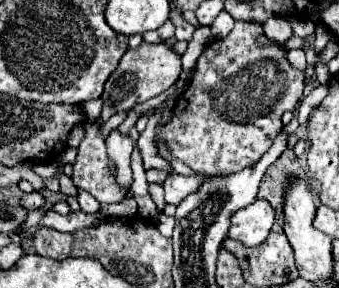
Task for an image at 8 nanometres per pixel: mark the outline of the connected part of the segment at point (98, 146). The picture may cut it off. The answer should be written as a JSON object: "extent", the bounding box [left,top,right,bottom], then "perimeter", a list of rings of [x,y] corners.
{"extent":[73,120,129,204],"perimeter":[[[87,120],[83,124],[83,128],[85,128],[85,136],[77,146],[77,158],[73,162],[73,182],[77,184],[77,188],[89,192],[101,204],[117,204],[117,202],[121,202],[123,198],[129,196],[129,186],[123,188],[123,186],[117,184],[117,178],[115,178],[117,168],[105,152],[105,138],[101,134],[101,124]]]}

